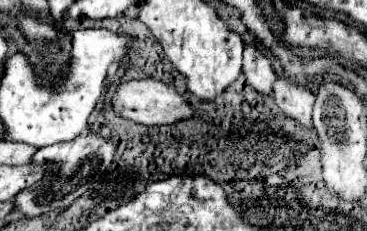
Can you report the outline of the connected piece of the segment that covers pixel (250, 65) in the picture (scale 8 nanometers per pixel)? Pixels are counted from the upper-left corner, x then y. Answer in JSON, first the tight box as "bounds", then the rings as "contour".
{"bounds":[243,43,277,95],"contour":[[[245,43],[243,73],[247,75],[247,81],[253,85],[253,89],[263,95],[271,93],[271,85],[277,79],[271,67],[271,59],[255,43]]]}

